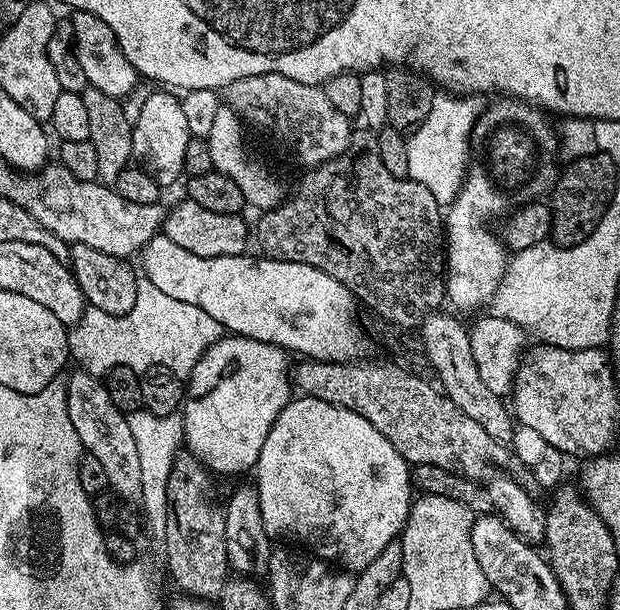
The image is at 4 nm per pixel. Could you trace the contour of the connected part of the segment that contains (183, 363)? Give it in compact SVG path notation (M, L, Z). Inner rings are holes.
M141 280L138 284L138 300L134 300L134 308L130 308L130 312L111 314L91 308L85 309L84 315L76 321L76 325L68 330L68 349L74 362L76 358L77 367L97 376L111 375L119 366L137 372L149 370L152 366L164 366L184 380L192 373L194 364L198 364L204 351L210 349L218 339L225 337L225 334L224 327L209 313L195 307L194 304L184 304L174 300L154 284Z

